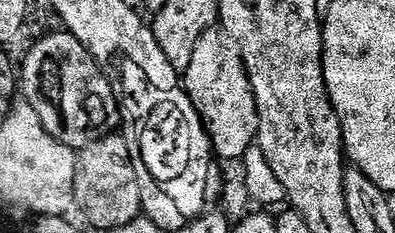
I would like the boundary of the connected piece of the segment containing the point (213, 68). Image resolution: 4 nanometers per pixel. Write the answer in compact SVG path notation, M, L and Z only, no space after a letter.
M208 28L195 42L195 54L191 54L191 66L183 74L183 85L188 103L193 103L192 111L201 116L209 132L214 153L221 160L240 161L257 139L259 110L237 41L224 28Z

